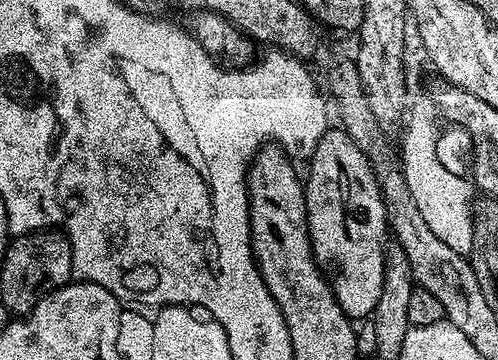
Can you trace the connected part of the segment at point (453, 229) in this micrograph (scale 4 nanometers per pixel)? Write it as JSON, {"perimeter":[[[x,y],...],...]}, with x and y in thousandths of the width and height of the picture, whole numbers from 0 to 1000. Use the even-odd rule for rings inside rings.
{"perimeter":[[[849,333],[843,344],[825,344],[817,356],[817,372],[805,400],[805,442],[809,447],[809,481],[817,489],[825,514],[829,561],[841,567],[841,581],[851,606],[861,617],[861,639],[918,694],[934,714],[944,714],[954,686],[954,594],[944,589],[930,600],[930,567],[950,572],[942,531],[948,525],[948,503],[936,500],[932,511],[894,506],[890,522],[878,511],[878,494],[869,489],[869,444],[865,444],[865,389],[878,375],[878,358],[861,336]]]}

